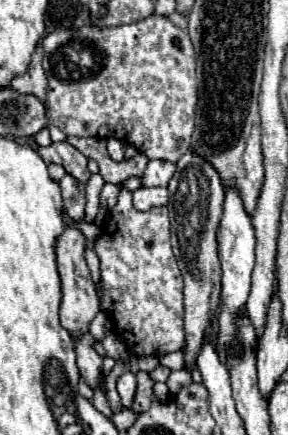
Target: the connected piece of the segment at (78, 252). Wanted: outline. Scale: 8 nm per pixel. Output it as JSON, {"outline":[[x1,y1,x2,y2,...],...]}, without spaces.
{"outline":[[66,228,66,232,62,232,62,236,58,238,58,246,56,246,56,262,58,262,60,280,62,280,60,324,72,334,72,338,84,336,90,322,100,312,100,298,84,260,84,248,86,248,86,238,78,228]]}

